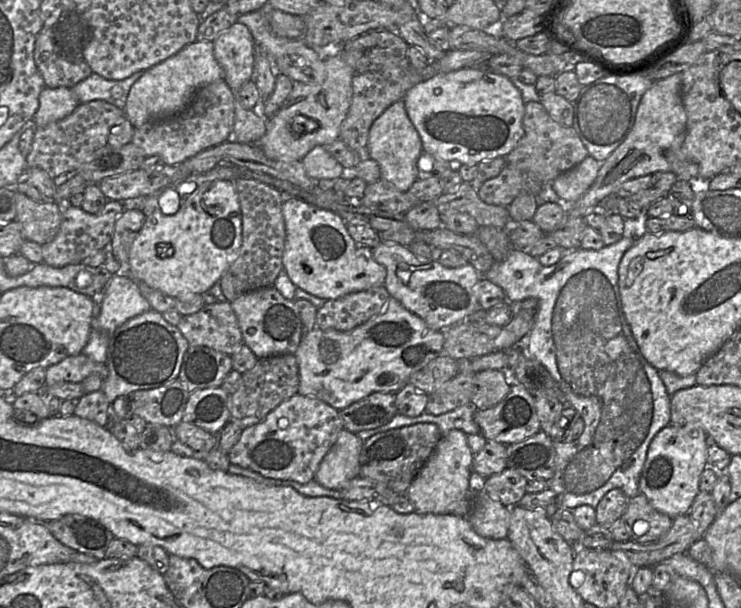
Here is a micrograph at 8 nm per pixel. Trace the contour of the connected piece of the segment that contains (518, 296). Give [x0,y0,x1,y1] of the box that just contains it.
[480,236,670,510]

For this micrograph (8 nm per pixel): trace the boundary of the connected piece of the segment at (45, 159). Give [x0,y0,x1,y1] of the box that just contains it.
[26,100,124,178]

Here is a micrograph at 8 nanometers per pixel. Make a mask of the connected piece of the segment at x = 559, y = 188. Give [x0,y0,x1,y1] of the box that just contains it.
[552,156,602,205]

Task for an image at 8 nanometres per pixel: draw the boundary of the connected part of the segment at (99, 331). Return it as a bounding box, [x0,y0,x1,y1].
[82,273,151,364]

